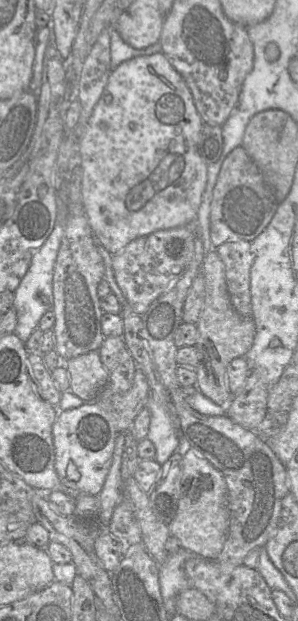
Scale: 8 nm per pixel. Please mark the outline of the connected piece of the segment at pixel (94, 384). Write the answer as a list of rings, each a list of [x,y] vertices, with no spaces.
[[[99,350],[64,362],[69,373],[69,391],[85,403],[94,402],[98,393],[109,384],[110,374],[102,364]]]

